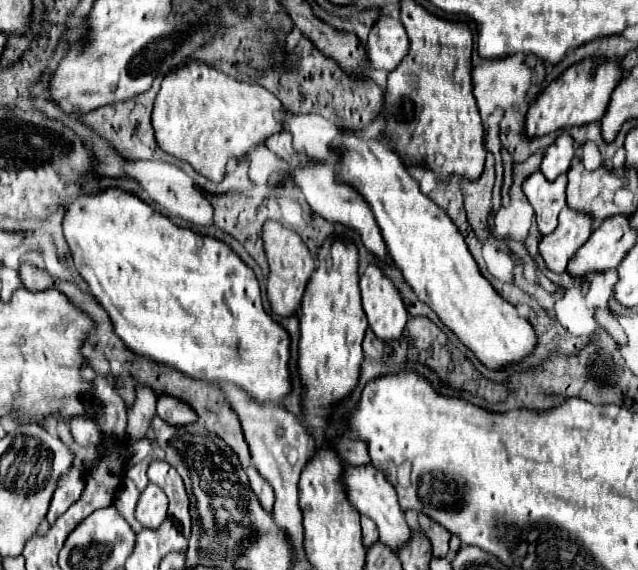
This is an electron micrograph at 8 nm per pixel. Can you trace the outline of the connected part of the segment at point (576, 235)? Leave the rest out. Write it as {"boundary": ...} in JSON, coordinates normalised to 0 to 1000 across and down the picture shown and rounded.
{"boundary":[[[887,363],[878,370],[878,395],[868,409],[853,412],[846,423],[846,444],[868,479],[887,475],[890,454],[918,426],[922,412],[928,412],[928,384],[922,377],[906,377],[909,370],[897,370]]]}

